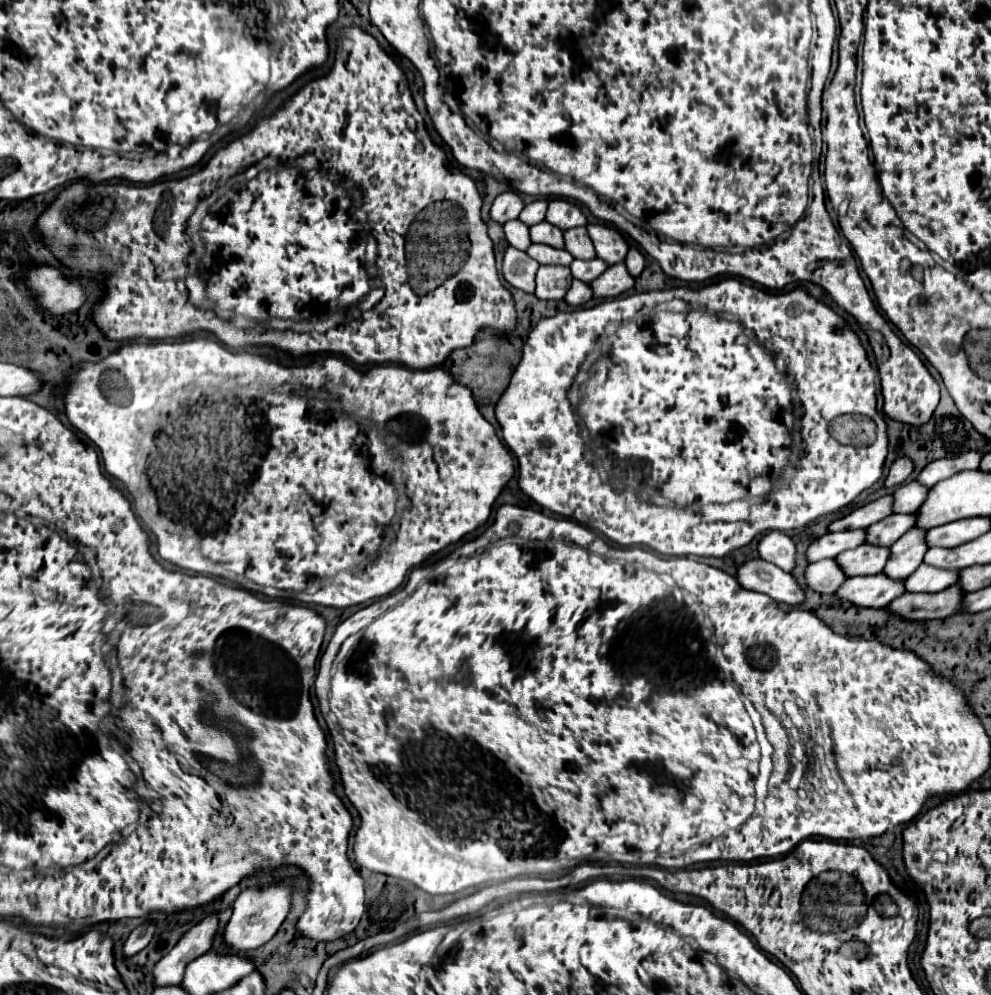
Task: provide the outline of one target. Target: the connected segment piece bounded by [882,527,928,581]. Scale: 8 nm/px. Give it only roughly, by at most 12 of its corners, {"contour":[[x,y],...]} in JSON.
{"contour":[[914,527],[890,547],[886,573],[902,581],[928,551],[924,533]]}

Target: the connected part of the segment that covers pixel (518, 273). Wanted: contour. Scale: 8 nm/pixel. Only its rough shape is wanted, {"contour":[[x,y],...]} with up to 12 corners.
{"contour":[[508,247],[504,279],[526,293],[534,293],[538,263],[524,251]]}

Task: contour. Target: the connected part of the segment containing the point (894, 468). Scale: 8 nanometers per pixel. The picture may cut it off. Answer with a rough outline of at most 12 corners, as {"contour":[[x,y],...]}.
{"contour":[[898,457],[884,479],[884,487],[906,481],[914,465],[908,457]]}

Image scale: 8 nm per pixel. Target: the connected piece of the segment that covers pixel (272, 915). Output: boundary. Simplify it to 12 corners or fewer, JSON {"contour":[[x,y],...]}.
{"contour":[[246,889],[224,927],[242,953],[268,943],[286,919],[290,889]]}

